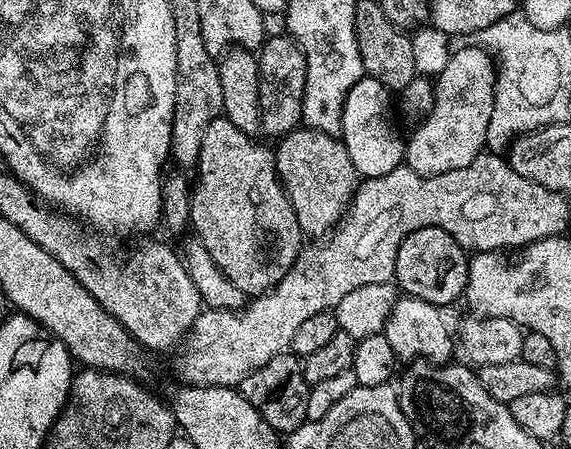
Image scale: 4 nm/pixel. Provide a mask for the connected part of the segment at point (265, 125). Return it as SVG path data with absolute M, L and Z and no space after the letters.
M285 33L271 34L256 52L259 73L259 117L261 134L281 137L302 123L302 94L306 80L306 58L298 43Z

